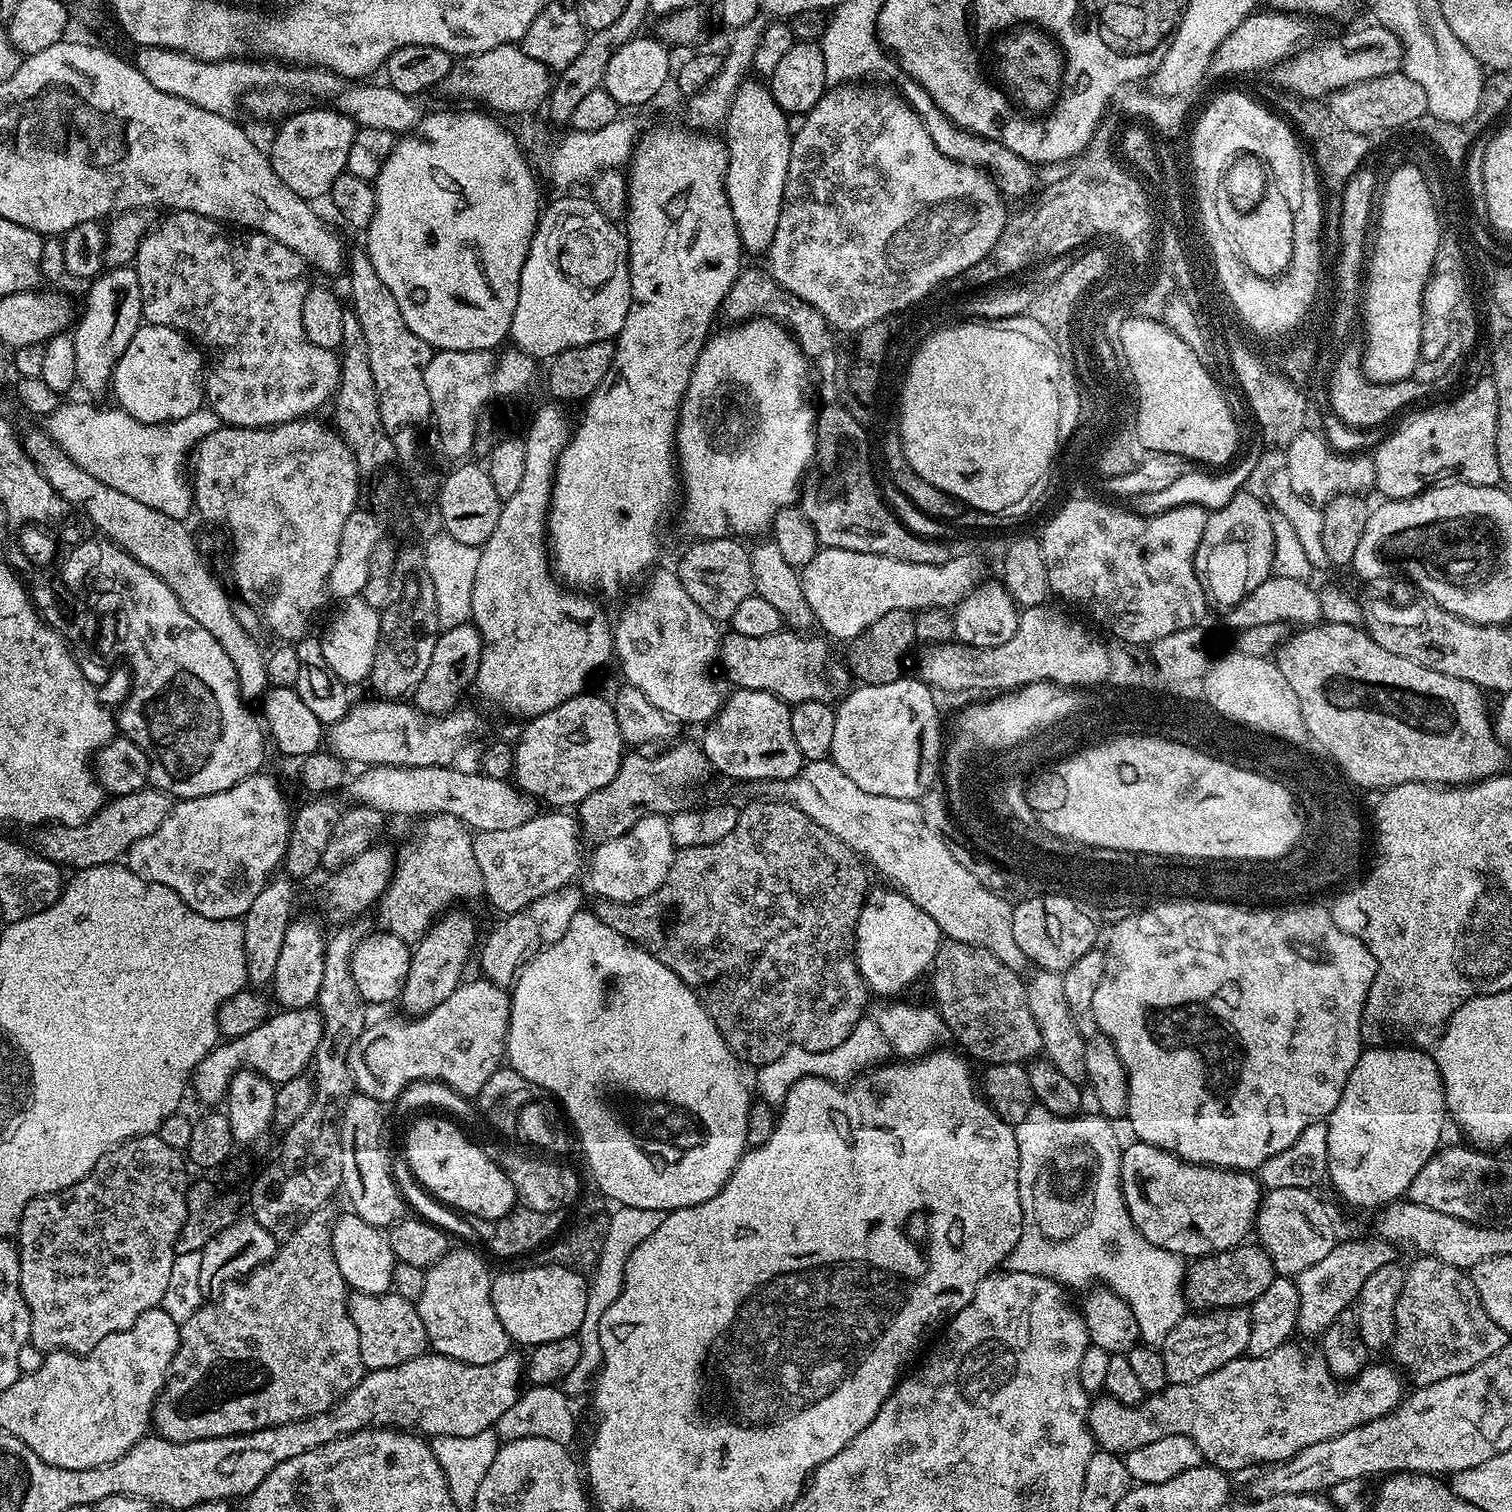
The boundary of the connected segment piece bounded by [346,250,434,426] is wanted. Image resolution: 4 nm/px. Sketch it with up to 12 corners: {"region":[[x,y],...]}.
{"region":[[367,251],[347,257],[381,420],[432,415],[433,349],[402,318]]}

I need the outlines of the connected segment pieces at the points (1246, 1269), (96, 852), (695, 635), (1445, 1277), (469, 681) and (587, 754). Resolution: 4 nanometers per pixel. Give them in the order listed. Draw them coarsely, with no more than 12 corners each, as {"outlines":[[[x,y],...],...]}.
{"outlines":[[[1259,1243],[1193,1259],[1192,1310],[1243,1308],[1278,1273]],[[151,786],[85,824],[41,827],[39,855],[71,870],[117,863],[166,822]],[[675,571],[615,617],[627,687],[704,726],[722,636]],[[1407,1265],[1391,1359],[1413,1385],[1510,1343],[1472,1277]],[[475,624],[443,629],[414,691],[444,716],[475,685],[483,653]],[[581,694],[527,721],[514,783],[552,810],[620,772],[611,699]]]}

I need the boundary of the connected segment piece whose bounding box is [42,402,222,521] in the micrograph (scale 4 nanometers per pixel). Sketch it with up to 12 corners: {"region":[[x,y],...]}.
{"region":[[61,403],[43,431],[98,482],[187,521],[207,407],[143,424]]}

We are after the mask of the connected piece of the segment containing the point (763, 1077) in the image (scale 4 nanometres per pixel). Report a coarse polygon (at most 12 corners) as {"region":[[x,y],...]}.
{"region":[[873,1019],[841,1045],[809,1053],[788,1073],[785,1061],[759,1065],[757,1096],[783,1105],[803,1075],[832,1083],[885,1063],[892,1049]]}

